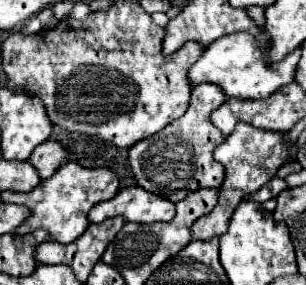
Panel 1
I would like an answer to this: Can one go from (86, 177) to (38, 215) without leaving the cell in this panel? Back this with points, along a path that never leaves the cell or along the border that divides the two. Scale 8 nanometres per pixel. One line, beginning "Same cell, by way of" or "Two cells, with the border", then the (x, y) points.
Same cell, by way of (52, 186), (39, 214)

